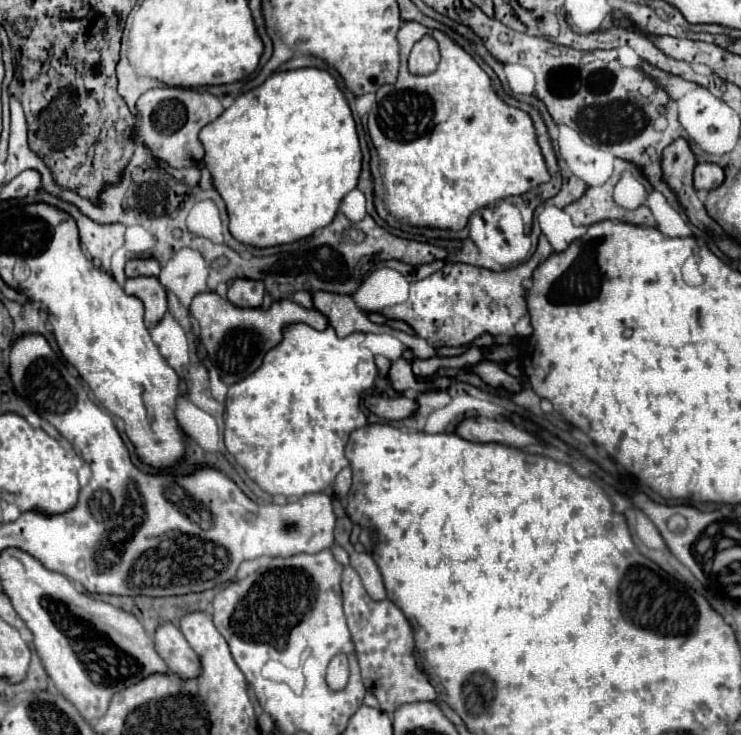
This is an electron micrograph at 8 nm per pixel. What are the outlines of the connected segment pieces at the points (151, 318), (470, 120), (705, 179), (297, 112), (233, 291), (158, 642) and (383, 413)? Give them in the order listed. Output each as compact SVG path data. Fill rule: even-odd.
M135 277L127 279L125 293L143 301L145 305L145 325L151 329L167 313L167 291L157 277Z
M413 21L401 25L397 41L401 51L399 79L395 85L383 85L377 89L377 101L367 119L367 131L371 129L371 141L379 155L385 207L393 217L413 227L459 231L467 225L467 219L473 211L511 195L523 195L531 187L549 181L531 117L521 109L505 105L497 97L489 75L473 61L471 55L455 45L445 33L431 31ZM423 35L431 35L439 43L441 63L435 73L419 77L409 73L407 57Z
M701 163L693 171L693 187L695 189L705 189L705 191L715 189L723 183L723 179L725 179L725 173L715 163Z
M307 67L307 69L295 69L295 71L279 71L273 73L271 77L267 77L259 87L241 93L233 105L229 109L225 109L219 119L211 121L207 127L203 127L203 131L199 133L199 139L205 147L205 167L211 173L213 179L213 187L217 189L217 193L221 195L221 199L225 201L227 207L227 215L229 215L229 231L231 235L251 247L273 247L273 245L285 245L285 243L295 243L303 237L309 237L315 233L315 229L327 227L333 217L337 215L339 203L341 199L353 191L357 187L357 179L361 173L361 149L359 149L359 137L355 131L355 121L349 109L349 103L345 99L345 95L341 93L341 89L337 87L335 79L323 71L323 69L315 69L315 67Z
M237 279L229 285L227 299L237 307L261 307L265 295L265 287L261 281L249 281L249 279Z
M163 623L153 639L159 655L169 665L169 671L173 675L181 679L195 679L201 673L199 657L173 623Z
M371 395L365 399L365 407L375 413L381 419L389 419L389 421L397 421L397 419L405 419L411 417L417 411L417 401L409 399L405 395L399 397L379 397L379 395Z

